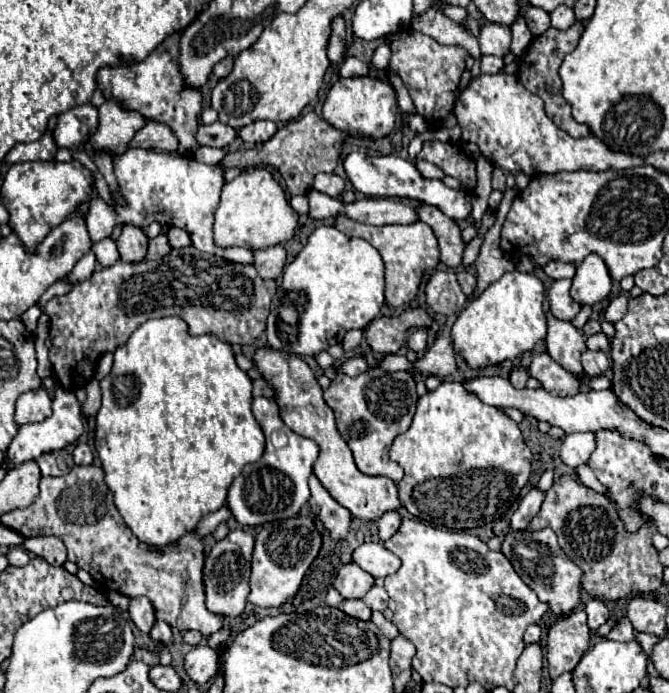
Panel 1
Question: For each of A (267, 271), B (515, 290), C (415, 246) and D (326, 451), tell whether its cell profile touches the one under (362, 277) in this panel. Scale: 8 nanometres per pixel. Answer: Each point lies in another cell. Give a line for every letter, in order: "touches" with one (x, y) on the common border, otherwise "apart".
A: touches (282, 271)
B: apart
C: touches (374, 248)
D: touches (284, 351)

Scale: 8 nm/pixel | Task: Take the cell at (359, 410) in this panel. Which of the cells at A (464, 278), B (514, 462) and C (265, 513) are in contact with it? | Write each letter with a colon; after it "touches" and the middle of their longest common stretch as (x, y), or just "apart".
A: apart
B: touches (396, 436)
C: apart

